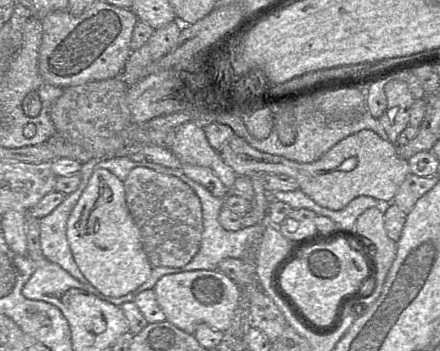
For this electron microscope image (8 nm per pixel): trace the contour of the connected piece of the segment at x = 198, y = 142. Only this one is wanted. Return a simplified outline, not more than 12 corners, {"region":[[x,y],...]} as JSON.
{"region":[[203,124],[173,128],[170,150],[211,168],[227,188],[237,174],[207,140]]}

